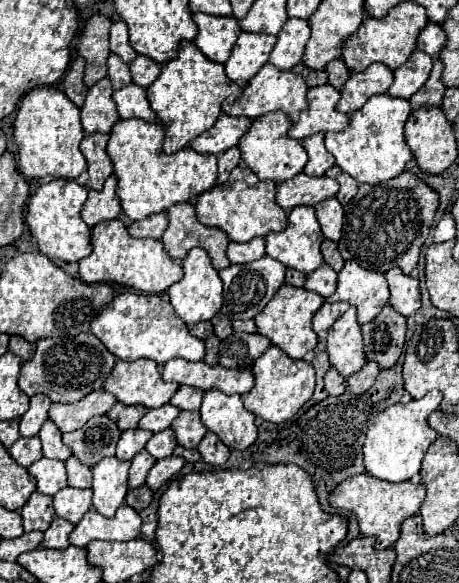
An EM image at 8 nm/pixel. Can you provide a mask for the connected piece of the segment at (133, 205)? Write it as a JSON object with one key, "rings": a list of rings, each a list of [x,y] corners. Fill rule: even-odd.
{"rings":[[[120,119],[108,139],[108,155],[118,179],[116,195],[120,197],[122,211],[140,221],[152,213],[162,213],[176,203],[186,203],[216,185],[216,157],[200,155],[190,147],[176,151],[174,155],[162,153],[164,127],[160,123],[146,123],[140,119]]]}

